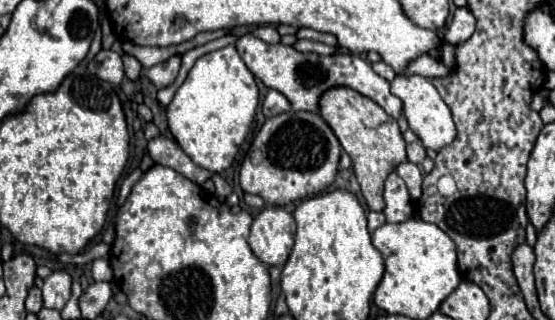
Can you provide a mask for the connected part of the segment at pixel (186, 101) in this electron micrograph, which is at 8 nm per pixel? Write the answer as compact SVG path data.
M227 45L199 57L185 83L167 107L167 121L181 149L203 169L221 173L231 167L239 145L245 141L259 105L259 87L253 73L239 57L235 45Z

